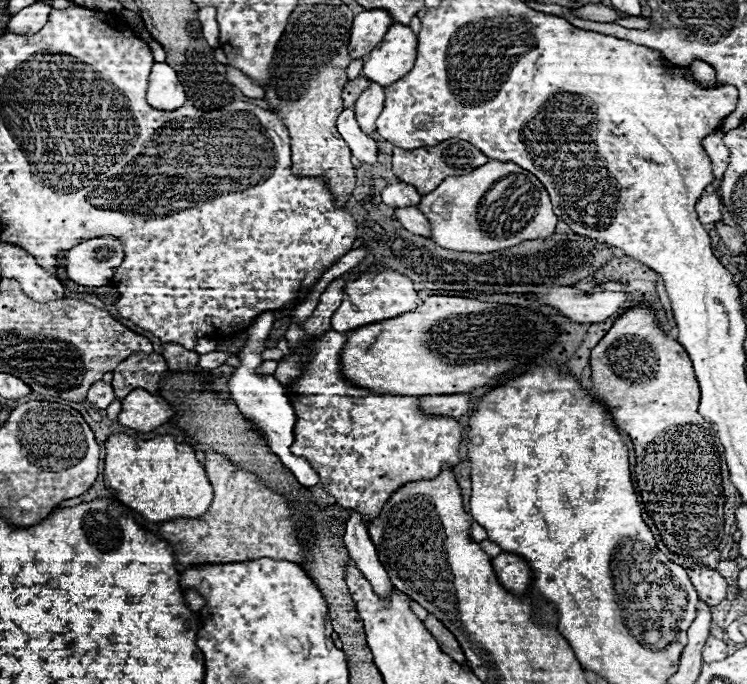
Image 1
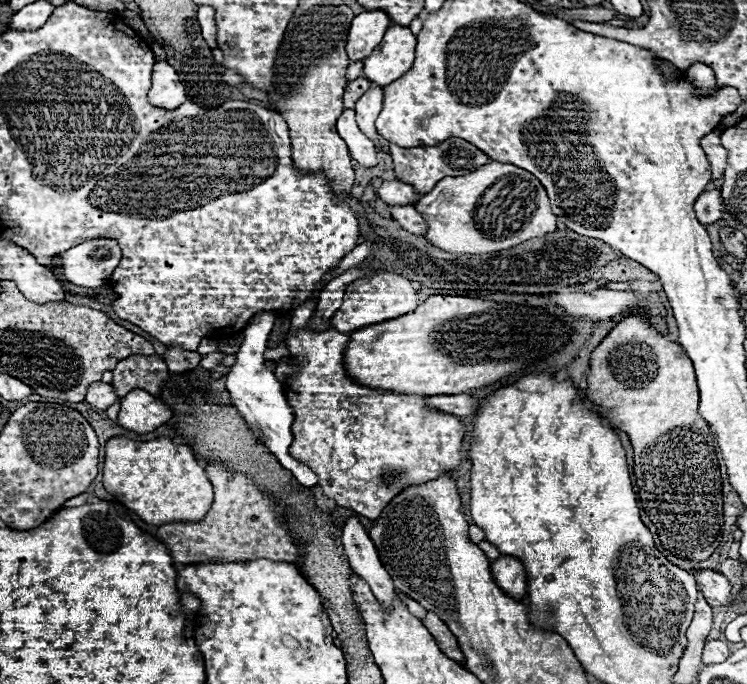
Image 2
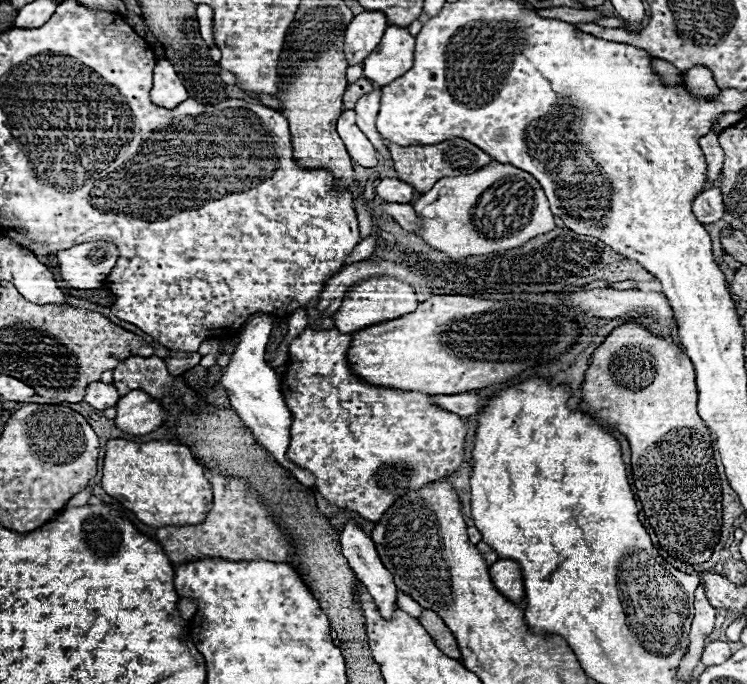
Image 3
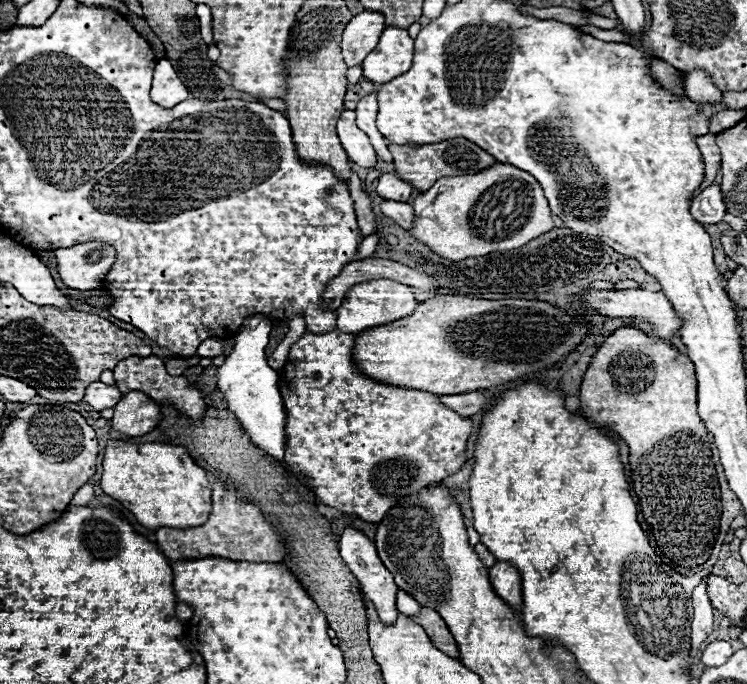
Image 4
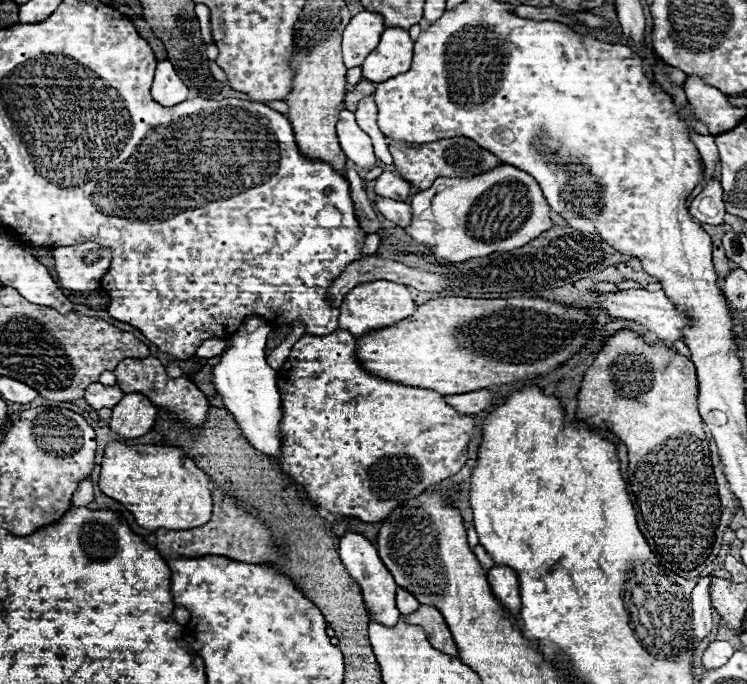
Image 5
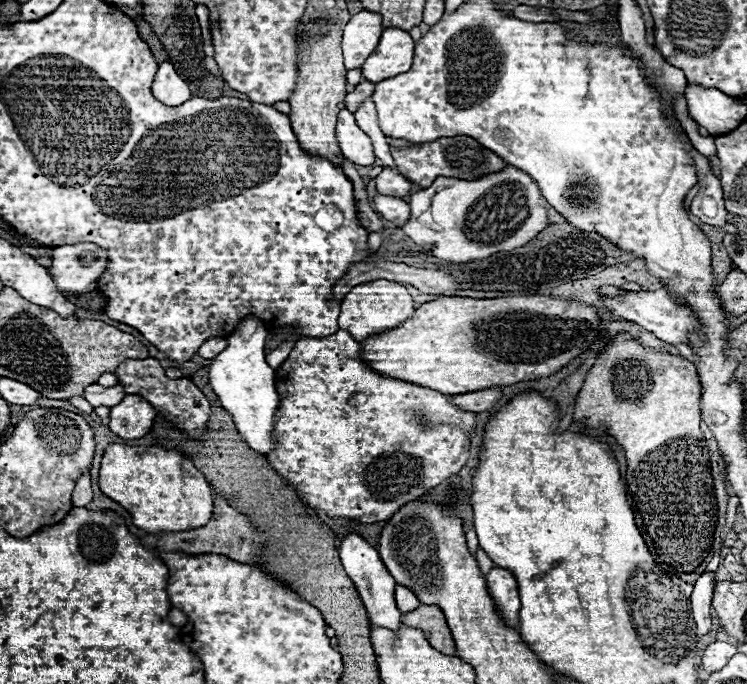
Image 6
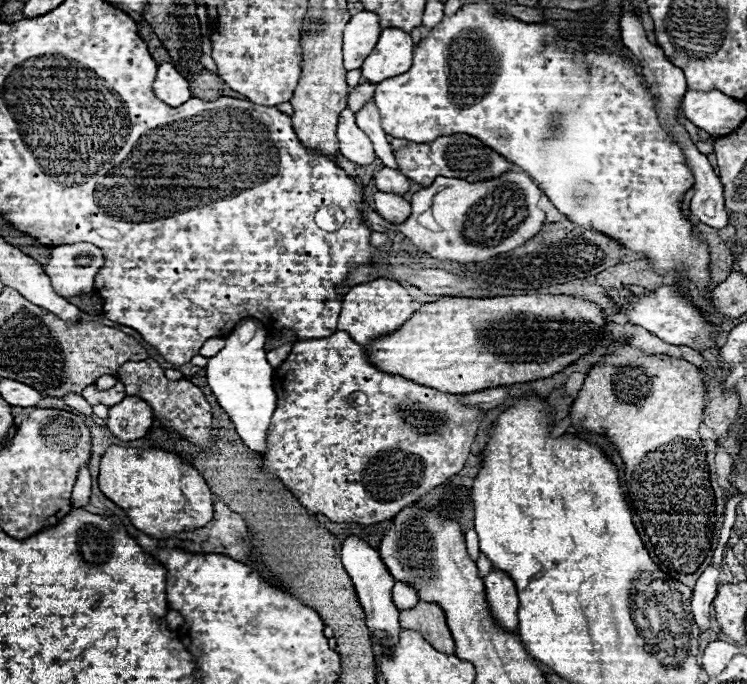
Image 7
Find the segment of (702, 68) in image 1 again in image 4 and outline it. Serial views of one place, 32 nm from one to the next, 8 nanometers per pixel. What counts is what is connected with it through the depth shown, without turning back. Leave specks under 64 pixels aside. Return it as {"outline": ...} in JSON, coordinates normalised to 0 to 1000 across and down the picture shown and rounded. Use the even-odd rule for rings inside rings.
{"outline":[[[921,105],[916,111],[918,140],[934,155],[964,155],[967,135],[950,120],[945,105]]]}

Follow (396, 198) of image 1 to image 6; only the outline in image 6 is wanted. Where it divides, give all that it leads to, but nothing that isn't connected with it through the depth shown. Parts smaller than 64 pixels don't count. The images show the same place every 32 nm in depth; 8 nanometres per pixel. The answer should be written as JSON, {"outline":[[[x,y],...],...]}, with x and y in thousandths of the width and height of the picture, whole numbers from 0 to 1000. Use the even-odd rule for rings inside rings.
{"outline":[[[514,246],[503,260],[503,278],[511,281],[511,284],[519,284],[519,287],[533,287],[533,289],[541,289],[546,287],[549,281],[549,272],[552,266],[544,263],[535,251],[525,249],[525,246]]]}

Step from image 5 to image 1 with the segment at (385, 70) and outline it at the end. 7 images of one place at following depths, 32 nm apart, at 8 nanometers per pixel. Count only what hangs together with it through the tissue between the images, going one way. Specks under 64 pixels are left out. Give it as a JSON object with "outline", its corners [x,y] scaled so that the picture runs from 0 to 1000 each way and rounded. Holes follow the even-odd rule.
{"outline":[[[525,35],[511,61],[487,85],[487,111],[514,129],[538,114],[557,88],[557,50],[549,38]]]}

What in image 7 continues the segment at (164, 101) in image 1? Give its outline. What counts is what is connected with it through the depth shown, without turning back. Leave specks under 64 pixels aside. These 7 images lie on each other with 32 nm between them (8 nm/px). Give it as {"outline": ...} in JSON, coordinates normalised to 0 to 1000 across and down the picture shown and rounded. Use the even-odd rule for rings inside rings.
{"outline":[[[214,94],[206,120],[206,137],[225,155],[241,155],[254,146],[252,120],[230,94]]]}

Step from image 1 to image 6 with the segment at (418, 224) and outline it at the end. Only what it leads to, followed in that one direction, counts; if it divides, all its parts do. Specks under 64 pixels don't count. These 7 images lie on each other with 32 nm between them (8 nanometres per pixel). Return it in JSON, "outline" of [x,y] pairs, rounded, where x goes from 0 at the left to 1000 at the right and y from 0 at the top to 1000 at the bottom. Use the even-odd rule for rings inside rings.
{"outline":[[[503,284],[501,287],[501,301],[503,301],[503,310],[527,325],[530,330],[538,330],[546,325],[549,319],[549,298],[538,289],[530,289],[530,287],[517,287],[517,284]]]}

